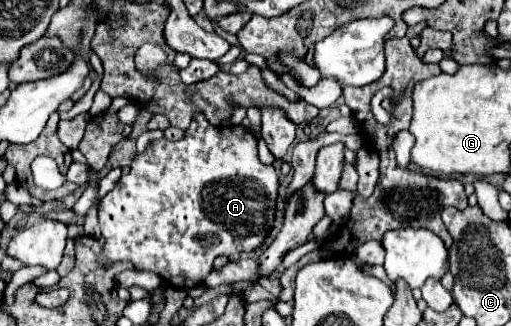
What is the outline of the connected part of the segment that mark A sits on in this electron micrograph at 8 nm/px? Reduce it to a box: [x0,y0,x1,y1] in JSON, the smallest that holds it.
[99,113,279,289]

